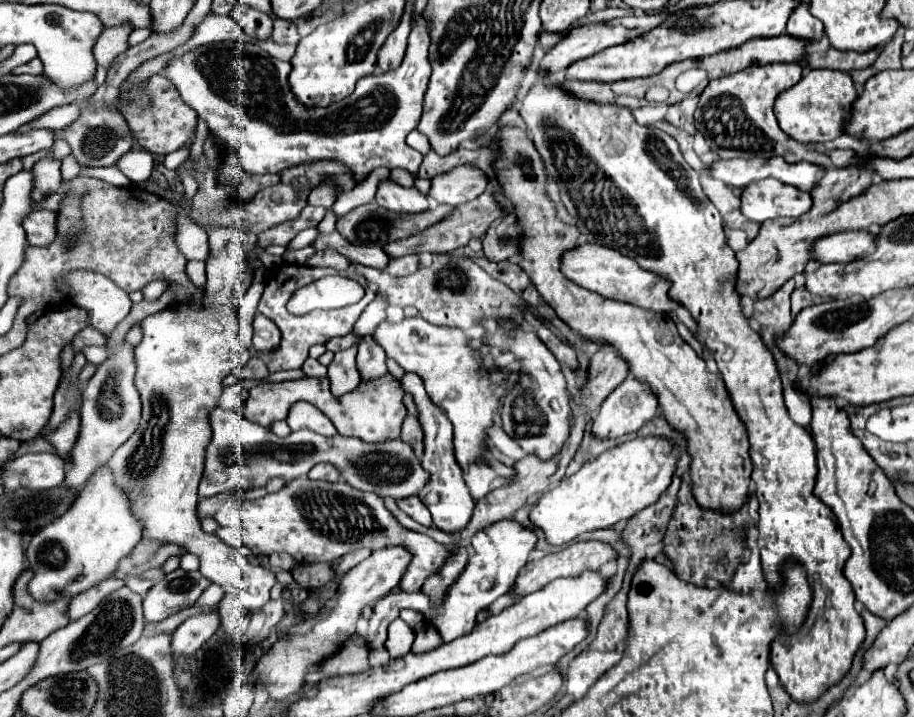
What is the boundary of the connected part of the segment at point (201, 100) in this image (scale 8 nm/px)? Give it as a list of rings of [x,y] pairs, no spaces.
[[[420,15],[416,27],[408,37],[408,49],[398,69],[390,73],[362,77],[350,97],[318,109],[306,109],[306,105],[302,105],[294,97],[288,85],[288,73],[292,69],[290,63],[266,55],[262,47],[254,43],[226,41],[226,43],[200,45],[184,53],[182,57],[174,57],[162,73],[174,83],[184,103],[206,119],[210,131],[236,150],[241,167],[248,173],[280,173],[282,169],[294,165],[320,159],[334,159],[344,163],[352,171],[356,183],[362,183],[376,167],[386,167],[386,169],[400,167],[410,171],[412,175],[416,175],[420,169],[424,155],[410,149],[404,139],[418,125],[418,117],[422,115],[422,97],[430,79],[428,45],[430,45],[428,27],[424,17]]]

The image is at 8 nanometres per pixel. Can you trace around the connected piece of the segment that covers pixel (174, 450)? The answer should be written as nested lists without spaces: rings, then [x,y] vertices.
[[[178,303],[142,321],[142,341],[134,349],[142,419],[136,433],[118,447],[106,467],[142,523],[142,539],[158,541],[160,545],[174,543],[198,555],[200,573],[226,593],[236,595],[242,607],[250,611],[268,603],[276,575],[252,565],[246,555],[222,543],[214,533],[204,533],[196,513],[204,449],[212,437],[208,413],[216,407],[222,379],[228,375],[224,335],[228,319],[228,309],[210,313],[206,307],[196,309]]]

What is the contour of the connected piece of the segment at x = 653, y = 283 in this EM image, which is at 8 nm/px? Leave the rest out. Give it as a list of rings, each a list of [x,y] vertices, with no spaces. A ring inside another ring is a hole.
[[[582,243],[576,249],[566,251],[562,257],[562,273],[576,285],[614,301],[630,303],[656,313],[668,313],[678,307],[678,303],[668,297],[670,281],[658,277],[658,273],[642,269],[636,261],[630,261],[630,257],[622,257],[622,253],[598,243]]]

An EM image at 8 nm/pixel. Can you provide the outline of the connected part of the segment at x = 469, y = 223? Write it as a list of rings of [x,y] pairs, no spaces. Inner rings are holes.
[[[484,191],[474,201],[456,207],[454,213],[450,213],[450,217],[444,217],[442,221],[438,221],[438,225],[430,225],[428,229],[424,229],[422,233],[416,233],[414,237],[400,239],[400,241],[392,241],[392,243],[388,243],[384,247],[384,251],[386,251],[388,257],[402,257],[402,255],[422,253],[422,251],[430,251],[430,253],[450,253],[450,251],[454,251],[458,247],[468,245],[470,239],[484,235],[486,229],[490,227],[490,223],[496,221],[498,217],[502,217],[502,211],[500,211],[498,203],[490,195],[490,191]]]

